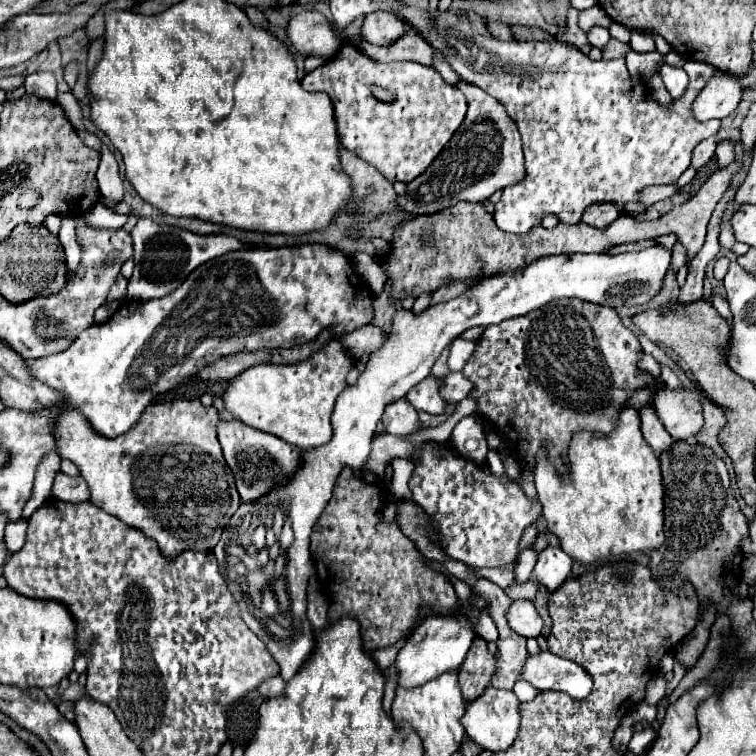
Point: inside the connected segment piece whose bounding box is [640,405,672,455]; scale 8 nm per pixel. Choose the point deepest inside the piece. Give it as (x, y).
(656, 436)

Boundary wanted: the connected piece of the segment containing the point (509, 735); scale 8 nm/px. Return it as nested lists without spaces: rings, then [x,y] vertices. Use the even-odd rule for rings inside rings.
[[[486,687],[486,691],[482,691],[482,695],[478,695],[478,699],[466,703],[466,711],[462,715],[462,725],[468,733],[468,737],[486,751],[492,751],[492,753],[506,751],[518,735],[518,727],[520,727],[518,703],[520,701],[516,699],[514,691]]]

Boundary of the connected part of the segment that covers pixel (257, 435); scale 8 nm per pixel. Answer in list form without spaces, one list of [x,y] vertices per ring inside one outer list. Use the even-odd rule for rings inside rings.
[[[220,419],[216,431],[218,431],[218,441],[222,445],[222,451],[224,451],[224,459],[234,473],[236,487],[238,487],[242,501],[254,501],[254,499],[262,497],[274,485],[284,483],[300,467],[300,449],[298,447],[284,443],[282,439],[278,439],[270,433],[252,429],[238,419],[234,419],[234,421]]]

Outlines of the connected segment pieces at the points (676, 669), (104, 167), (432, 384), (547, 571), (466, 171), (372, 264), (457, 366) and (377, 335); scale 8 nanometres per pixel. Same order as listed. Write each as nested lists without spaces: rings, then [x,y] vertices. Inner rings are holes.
[[[672,654],[672,656],[674,658],[674,667],[673,667],[674,677],[672,678],[672,681],[668,683],[666,694],[663,698],[667,697],[673,692],[673,690],[678,686],[680,680],[686,673],[686,671],[684,671],[684,667],[682,667],[682,665],[680,665],[679,661],[676,659],[676,656],[674,654]]]
[[[106,147],[102,149],[102,161],[96,177],[100,183],[100,193],[104,197],[104,207],[114,209],[122,201],[124,191],[122,191],[122,179],[118,175],[118,163]]]
[[[428,375],[422,383],[412,387],[406,397],[418,411],[426,411],[430,415],[442,415],[446,413],[448,403],[446,399],[442,399],[440,387],[442,387],[442,379]]]
[[[548,545],[538,557],[534,575],[548,591],[554,591],[568,579],[572,563],[574,561],[562,551],[562,547]]]
[[[460,81],[458,89],[468,99],[466,119],[434,163],[430,163],[430,167],[414,181],[406,183],[406,193],[398,195],[400,211],[412,215],[432,215],[456,205],[458,201],[486,201],[498,189],[524,179],[524,155],[518,127],[512,123],[502,103],[468,81]]]
[[[358,253],[358,255],[354,257],[354,265],[356,265],[356,271],[364,277],[364,281],[370,285],[370,289],[372,289],[376,295],[384,291],[388,275],[382,271],[380,263],[378,263],[374,257],[370,257],[370,255],[366,255],[366,253]]]
[[[456,339],[450,345],[450,357],[448,357],[448,367],[450,371],[462,371],[462,367],[466,365],[468,357],[472,355],[476,343],[474,341],[466,341],[466,339]]]
[[[366,325],[366,327],[360,327],[352,333],[348,333],[348,335],[342,335],[340,341],[352,357],[360,357],[366,351],[374,353],[376,349],[380,349],[384,339],[386,339],[386,333],[380,327]]]

